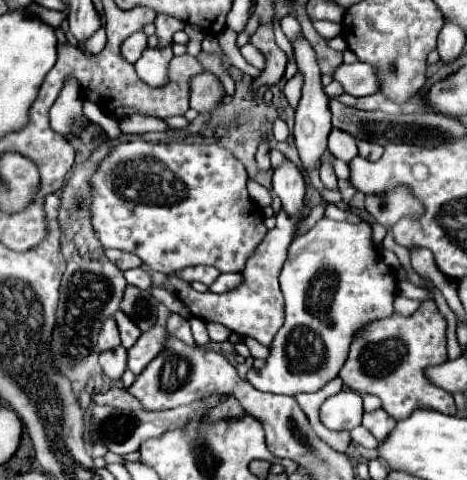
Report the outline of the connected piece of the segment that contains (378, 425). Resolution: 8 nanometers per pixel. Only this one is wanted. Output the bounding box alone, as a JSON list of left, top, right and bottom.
[362,409,396,441]

